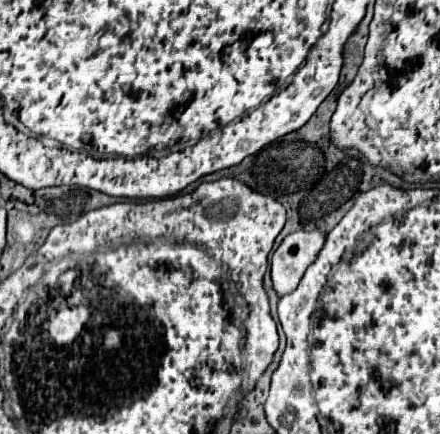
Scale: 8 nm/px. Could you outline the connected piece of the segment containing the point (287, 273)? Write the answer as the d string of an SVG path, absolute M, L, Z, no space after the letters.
M317 230L285 236L271 262L271 280L277 296L285 296L299 286L307 266L313 262L323 242L325 236L317 234Z

